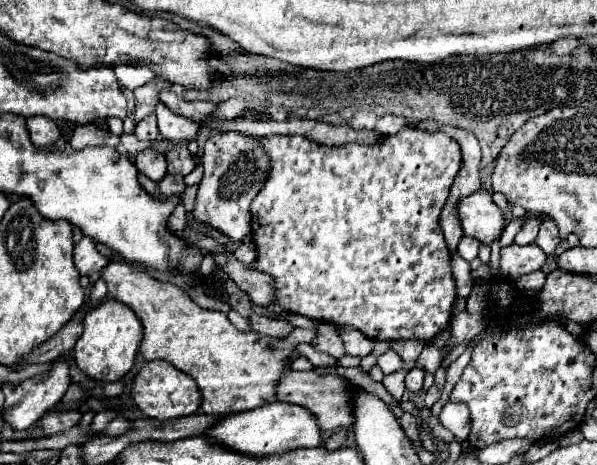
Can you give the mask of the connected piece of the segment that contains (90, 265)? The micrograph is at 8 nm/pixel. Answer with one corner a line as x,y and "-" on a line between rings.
82,237
82,241
76,243
74,263
80,275
90,275
94,271
100,271
108,263
108,259
96,251
96,243
90,237

